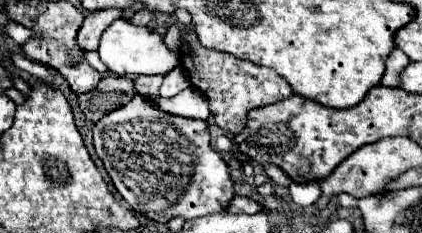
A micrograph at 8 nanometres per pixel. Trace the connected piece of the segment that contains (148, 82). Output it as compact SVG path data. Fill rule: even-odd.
M137 75L137 77L131 77L131 81L135 83L137 93L155 99L155 97L159 95L159 87L161 87L163 77L161 77L161 75L151 75L151 77L147 77L147 75Z

